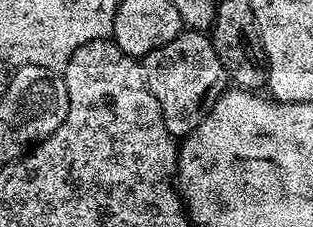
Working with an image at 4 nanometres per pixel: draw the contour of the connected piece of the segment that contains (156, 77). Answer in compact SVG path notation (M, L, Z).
M183 30L171 38L171 42L159 46L159 50L151 50L151 54L140 57L140 61L147 86L151 94L155 94L155 102L159 102L159 110L163 110L163 122L174 138L184 138L188 132L194 132L227 88L225 67L219 62L219 54L215 54L212 39L205 32Z

